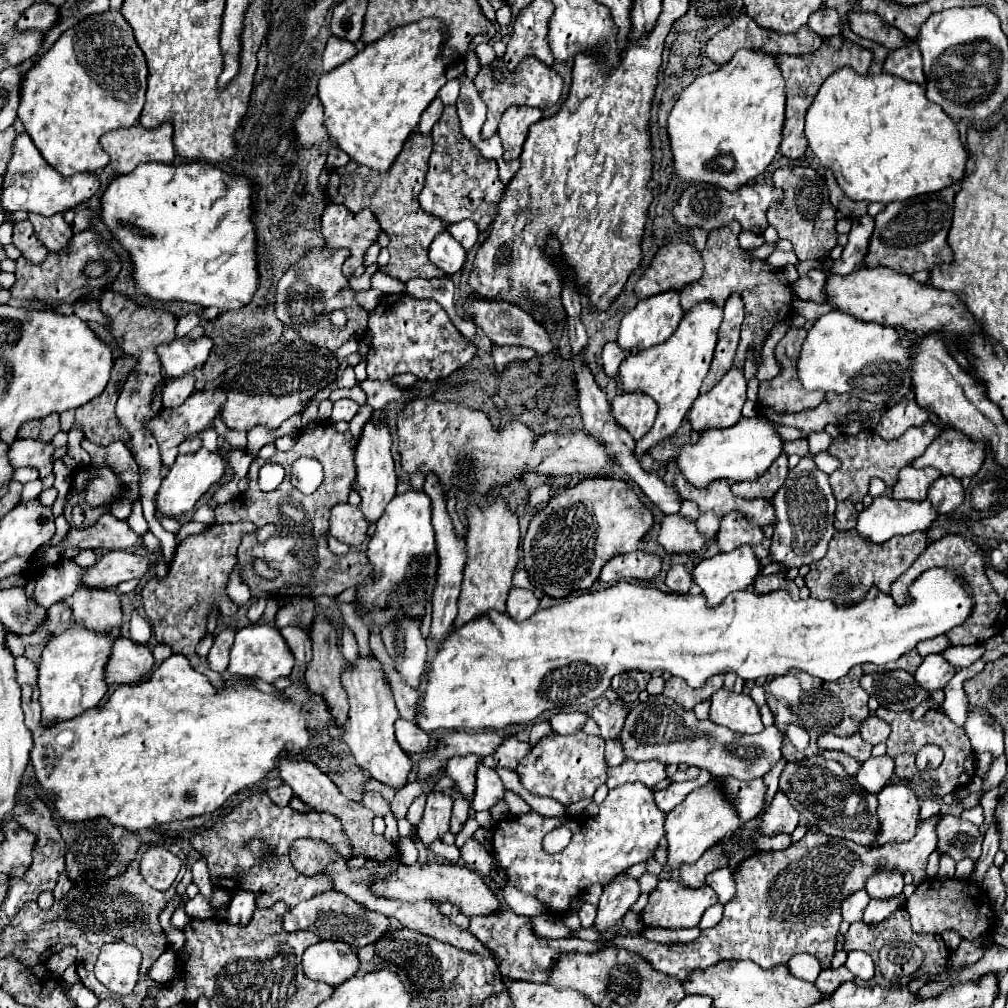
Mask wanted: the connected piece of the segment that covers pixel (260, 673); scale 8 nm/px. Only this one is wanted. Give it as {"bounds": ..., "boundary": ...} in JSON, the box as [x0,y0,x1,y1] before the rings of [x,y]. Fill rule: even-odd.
{"bounds":[229,623,295,683],"boundary":[[[255,623],[237,631],[235,643],[231,649],[231,661],[229,661],[231,673],[243,675],[243,677],[257,677],[267,683],[273,683],[279,677],[289,677],[293,671],[293,665],[295,665],[295,657],[291,655],[287,641],[283,639],[281,631],[275,625]]]}

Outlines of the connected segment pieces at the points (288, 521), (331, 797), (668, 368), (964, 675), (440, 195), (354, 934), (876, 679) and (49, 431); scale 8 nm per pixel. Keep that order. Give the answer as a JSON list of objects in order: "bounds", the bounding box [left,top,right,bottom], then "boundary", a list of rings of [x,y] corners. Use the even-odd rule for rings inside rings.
[{"bounds":[215,423,373,597],"boundary":[[[321,423],[315,431],[301,431],[297,437],[297,443],[289,449],[289,451],[277,451],[273,455],[273,463],[279,463],[285,471],[287,477],[285,481],[275,489],[275,491],[261,491],[257,485],[257,475],[259,469],[263,467],[263,459],[255,459],[249,467],[249,491],[237,495],[233,501],[219,505],[215,509],[215,523],[241,523],[241,521],[251,521],[255,525],[267,525],[273,523],[277,527],[277,535],[283,537],[293,537],[295,545],[289,551],[289,555],[285,557],[279,575],[267,583],[267,579],[259,577],[253,571],[253,561],[263,557],[265,545],[257,541],[255,535],[245,535],[243,543],[239,547],[239,567],[245,567],[245,571],[241,573],[243,583],[249,585],[251,595],[259,597],[263,591],[269,591],[273,595],[287,595],[287,597],[319,597],[319,595],[331,595],[337,597],[339,593],[343,593],[349,587],[361,587],[361,585],[369,585],[373,583],[373,567],[369,565],[369,559],[365,553],[361,551],[351,551],[347,555],[335,555],[329,551],[327,547],[327,523],[329,521],[329,511],[333,505],[347,501],[347,495],[351,491],[351,483],[355,479],[355,463],[353,463],[353,455],[355,455],[355,437],[345,431],[339,433],[333,425],[325,425]],[[299,457],[313,457],[323,465],[325,471],[325,479],[319,485],[319,489],[311,495],[303,495],[299,493],[299,489],[295,489],[289,481],[289,469],[291,463],[295,463],[295,459]]]},{"bounds":[279,757,399,861],"boundary":[[[281,757],[279,759],[279,775],[281,775],[281,779],[289,787],[293,787],[295,795],[303,803],[307,803],[311,809],[315,809],[315,811],[327,811],[327,813],[335,815],[343,823],[343,831],[345,831],[345,835],[347,835],[347,839],[350,840],[352,845],[352,857],[365,855],[371,860],[387,861],[387,859],[391,859],[391,857],[395,857],[399,853],[399,849],[391,841],[387,841],[383,835],[375,835],[373,833],[373,817],[375,817],[375,813],[369,811],[369,809],[365,809],[363,805],[359,805],[355,801],[349,801],[339,791],[339,787],[323,771],[319,771],[313,763]]]},{"bounds":[619,301,723,456],"boundary":[[[701,301],[691,311],[687,311],[677,327],[677,331],[667,339],[667,343],[659,343],[647,351],[639,351],[637,355],[629,355],[619,369],[621,390],[623,393],[641,392],[651,395],[659,405],[659,415],[649,431],[641,440],[636,442],[635,456],[643,456],[647,449],[655,446],[657,441],[671,437],[693,401],[699,397],[699,387],[709,371],[713,351],[717,345],[717,329],[723,319],[723,309],[717,303]]]},{"bounds":[943,660,986,725],"boundary":[[[977,660],[969,669],[959,669],[957,675],[951,679],[951,683],[943,689],[945,693],[945,703],[943,703],[943,711],[945,715],[957,723],[957,725],[963,725],[965,719],[967,719],[967,709],[969,709],[969,701],[967,701],[967,695],[965,695],[965,689],[963,689],[963,683],[969,679],[969,677],[975,677],[980,673],[986,663],[982,660]]]},{"bounds":[419,105,505,231],"boundary":[[[455,105],[445,107],[431,135],[433,135],[433,153],[429,157],[425,187],[419,195],[423,211],[443,219],[445,223],[471,219],[477,223],[480,231],[488,230],[495,218],[497,203],[505,191],[505,185],[499,181],[497,175],[497,163],[485,159],[479,153],[479,149],[475,149],[475,145],[461,133]]]},{"bounds":[283,889,391,949],"boundary":[[[331,889],[325,893],[315,895],[309,901],[299,903],[297,907],[293,907],[285,917],[283,917],[283,927],[287,931],[297,931],[297,929],[307,929],[313,933],[319,933],[321,939],[331,939],[331,941],[345,941],[349,945],[353,945],[355,949],[365,947],[369,943],[379,941],[385,933],[389,933],[391,929],[391,921],[387,915],[383,913],[375,913],[365,909],[361,903],[353,901],[351,897]]]},{"bounds":[861,671,931,711],"boundary":[[[885,671],[861,677],[861,687],[879,701],[881,707],[891,711],[915,709],[921,701],[931,699],[931,691],[917,685],[915,677],[907,671]]]},{"bounds":[17,415,61,441],"boundary":[[[49,415],[45,419],[35,419],[35,421],[23,423],[23,427],[19,429],[17,437],[21,437],[21,439],[31,437],[31,439],[51,441],[57,431],[61,431],[61,427],[59,427],[59,415]]]}]

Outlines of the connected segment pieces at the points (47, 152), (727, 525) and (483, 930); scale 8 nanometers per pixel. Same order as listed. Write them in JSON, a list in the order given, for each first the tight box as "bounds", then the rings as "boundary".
[{"bounds":[19,11,147,177],"boundary":[[[105,11],[105,13],[99,13],[99,15],[89,15],[85,17],[83,21],[79,21],[75,27],[67,29],[55,43],[53,47],[47,51],[47,55],[41,55],[33,67],[23,75],[23,81],[21,81],[21,89],[19,89],[19,119],[25,123],[25,129],[31,137],[31,141],[37,145],[37,149],[41,151],[41,155],[45,157],[45,161],[57,169],[61,175],[69,177],[69,175],[75,175],[75,173],[81,173],[81,171],[95,171],[99,167],[105,167],[109,163],[109,155],[103,151],[103,147],[99,145],[99,137],[105,135],[107,131],[113,131],[113,129],[119,129],[119,127],[133,127],[137,121],[139,121],[139,115],[141,115],[141,109],[145,105],[145,91],[147,91],[147,63],[145,63],[145,55],[143,51],[139,49],[135,37],[133,37],[133,29],[131,25],[125,21],[125,17],[121,15],[121,11]]]},{"bounds":[717,511,771,559],"boundary":[[[731,511],[721,519],[721,527],[717,533],[717,543],[721,551],[733,551],[739,545],[751,545],[755,555],[759,559],[765,559],[769,555],[771,539],[765,539],[765,533],[761,527],[751,523],[743,513]]]},{"bounds":[469,909,597,983],"boundary":[[[503,909],[497,915],[489,917],[471,917],[469,931],[491,951],[493,959],[497,961],[499,973],[503,977],[511,977],[515,981],[529,981],[529,983],[547,983],[551,965],[561,953],[591,953],[595,951],[597,943],[581,941],[581,939],[543,939],[537,937],[531,929],[531,919],[513,913],[511,909]]]}]

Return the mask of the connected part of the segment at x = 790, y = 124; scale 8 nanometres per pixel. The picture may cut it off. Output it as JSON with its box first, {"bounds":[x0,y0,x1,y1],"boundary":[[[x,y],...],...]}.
{"bounds":[779,35,871,159],"boundary":[[[837,35],[837,37],[829,37],[823,39],[823,45],[819,51],[811,53],[811,55],[779,55],[779,67],[783,69],[783,77],[787,81],[787,111],[785,111],[785,127],[783,127],[783,143],[781,143],[781,153],[785,157],[791,159],[799,159],[805,155],[807,151],[807,139],[803,135],[803,123],[805,123],[805,113],[811,105],[811,101],[815,99],[819,87],[823,85],[823,81],[835,73],[837,69],[843,67],[851,67],[855,73],[865,75],[869,65],[871,65],[871,53],[855,43],[851,43],[849,39]]]}

